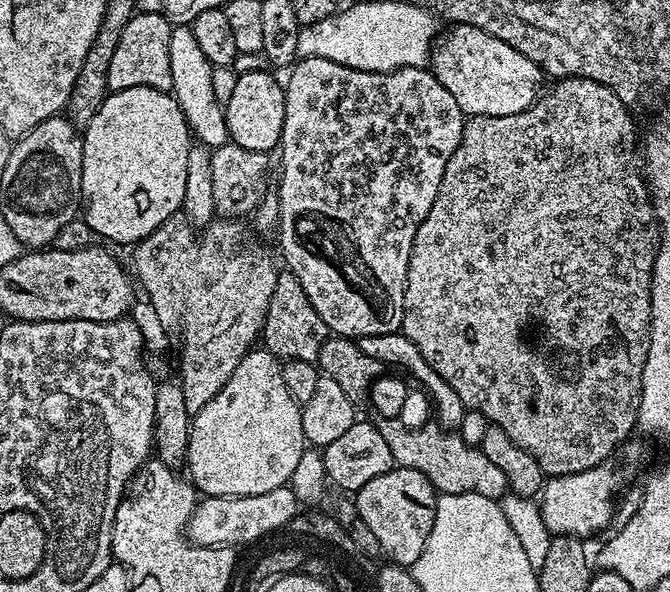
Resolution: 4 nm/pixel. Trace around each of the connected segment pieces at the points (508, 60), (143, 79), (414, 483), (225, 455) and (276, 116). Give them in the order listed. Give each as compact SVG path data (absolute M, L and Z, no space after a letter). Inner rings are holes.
M453 23L449 28L449 32L441 31L433 43L430 70L450 90L465 117L518 114L540 99L540 83L546 76L526 54L518 54L514 46L506 46L478 26Z
M137 11L130 22L126 22L122 38L118 38L118 47L114 49L114 58L110 58L109 93L130 90L134 86L150 86L163 92L172 91L170 34L173 27L172 21L160 12Z
M394 466L386 474L366 482L355 493L354 503L362 522L370 526L370 534L378 538L380 551L393 564L411 566L424 553L426 538L434 526L437 490L418 470Z
M250 350L244 355L242 362L238 362L238 370L230 374L230 382L226 382L226 386L214 393L210 402L191 417L186 469L197 493L204 496L253 496L283 488L306 449L301 405L296 403L290 390L286 390L286 382L282 382L281 361L267 350L256 351Z
M268 70L241 72L235 78L236 85L226 99L224 117L228 127L228 139L246 150L271 153L280 143L284 121L284 84L276 81Z

